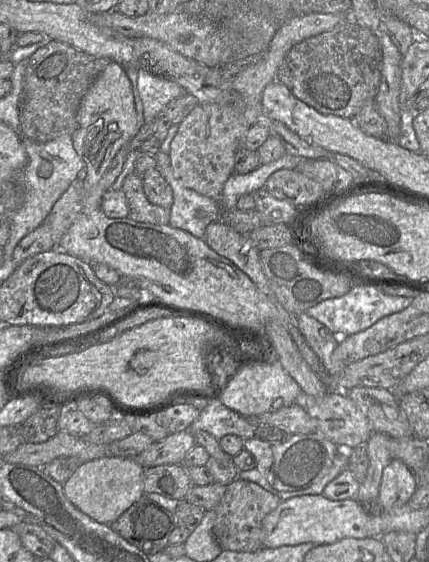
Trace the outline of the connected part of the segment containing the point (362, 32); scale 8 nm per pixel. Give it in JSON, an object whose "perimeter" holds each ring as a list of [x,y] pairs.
{"perimeter":[[[347,20],[295,45],[280,65],[276,80],[319,113],[352,120],[364,105],[375,101],[381,79],[381,65],[382,51],[378,38],[368,28]]]}

